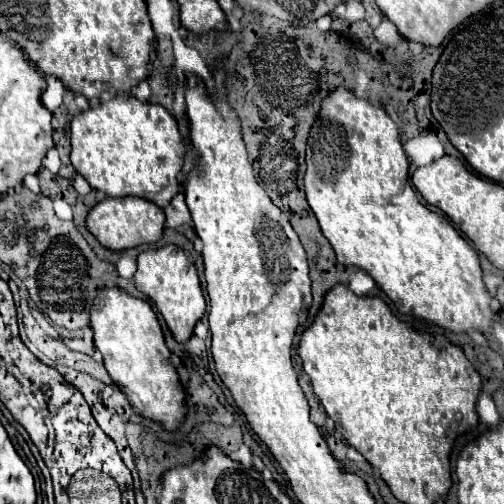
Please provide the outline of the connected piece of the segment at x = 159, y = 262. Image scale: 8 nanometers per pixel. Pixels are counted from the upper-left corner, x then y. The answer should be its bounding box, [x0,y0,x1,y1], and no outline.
[134,246,206,342]

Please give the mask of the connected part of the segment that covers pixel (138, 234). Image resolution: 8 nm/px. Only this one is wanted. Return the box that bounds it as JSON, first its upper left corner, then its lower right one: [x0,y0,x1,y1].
[86,196,166,250]

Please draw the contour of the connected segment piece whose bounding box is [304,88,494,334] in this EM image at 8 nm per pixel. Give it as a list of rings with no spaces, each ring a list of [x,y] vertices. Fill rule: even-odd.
[[[336,88],[324,100],[320,116],[312,126],[306,164],[308,170],[304,186],[308,204],[320,222],[322,234],[332,244],[340,264],[356,266],[372,276],[374,282],[396,304],[400,314],[412,314],[426,324],[436,324],[452,332],[492,332],[492,296],[488,294],[482,280],[478,256],[444,216],[428,210],[418,202],[416,192],[408,182],[410,162],[400,144],[398,128],[384,108],[376,108],[368,100],[356,98],[346,88]]]

